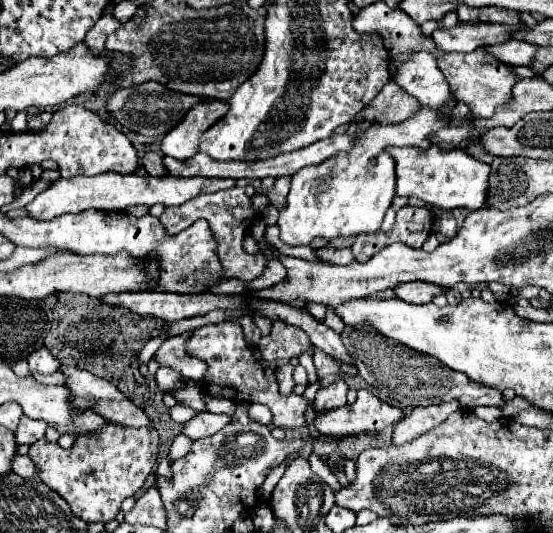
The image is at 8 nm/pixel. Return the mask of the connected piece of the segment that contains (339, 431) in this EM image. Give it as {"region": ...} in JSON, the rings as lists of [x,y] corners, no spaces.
{"region":[[[359,389],[357,401],[341,409],[329,411],[315,419],[321,435],[331,437],[357,437],[357,435],[377,435],[385,427],[397,425],[405,413],[377,399],[371,391]]]}

